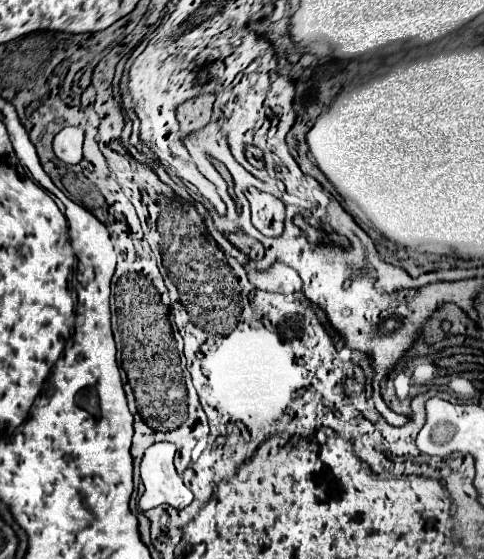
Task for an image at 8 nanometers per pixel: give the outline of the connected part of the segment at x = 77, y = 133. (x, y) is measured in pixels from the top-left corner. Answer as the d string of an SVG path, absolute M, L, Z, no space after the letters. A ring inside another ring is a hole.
M64 127L60 133L56 133L52 149L60 161L76 165L82 159L82 141L84 141L84 131L80 127Z

